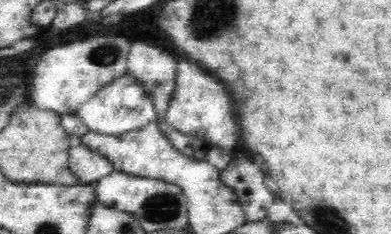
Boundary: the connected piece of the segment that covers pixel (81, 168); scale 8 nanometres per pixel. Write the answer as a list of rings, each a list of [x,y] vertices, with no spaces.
[[[80,139],[75,140],[69,149],[69,166],[86,185],[95,184],[115,170],[114,162],[104,152]]]

